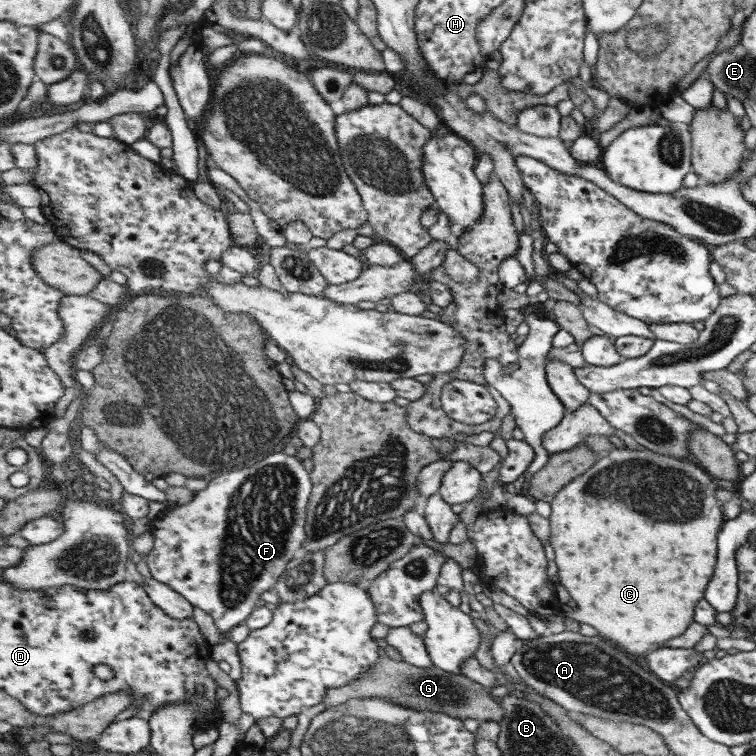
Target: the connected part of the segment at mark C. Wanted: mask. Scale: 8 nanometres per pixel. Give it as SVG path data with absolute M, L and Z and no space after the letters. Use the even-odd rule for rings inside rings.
M627 447L613 449L599 459L585 474L578 476L571 484L567 484L556 495L553 502L553 514L551 513L548 517L552 528L551 546L555 550L560 583L568 592L571 592L573 600L577 602L577 610L567 609L565 615L579 623L587 622L595 626L601 632L601 636L609 638L611 642L617 642L621 648L631 652L629 656L635 656L635 654L647 656L649 652L659 648L661 642L679 636L693 622L693 608L697 600L703 596L705 584L713 574L716 563L716 536L725 520L721 503L714 496L716 490L714 479L694 462L660 455L647 448L631 450Z

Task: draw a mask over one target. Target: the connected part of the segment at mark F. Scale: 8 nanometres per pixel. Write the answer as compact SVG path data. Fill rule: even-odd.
M279 451L250 466L227 474L211 476L204 490L187 504L178 505L151 522L153 546L145 561L153 578L168 584L189 602L214 619L221 641L226 640L235 626L245 625L249 616L262 604L261 594L272 591L288 570L289 561L303 552L308 540L305 534L307 504L311 500L311 477L296 455Z

